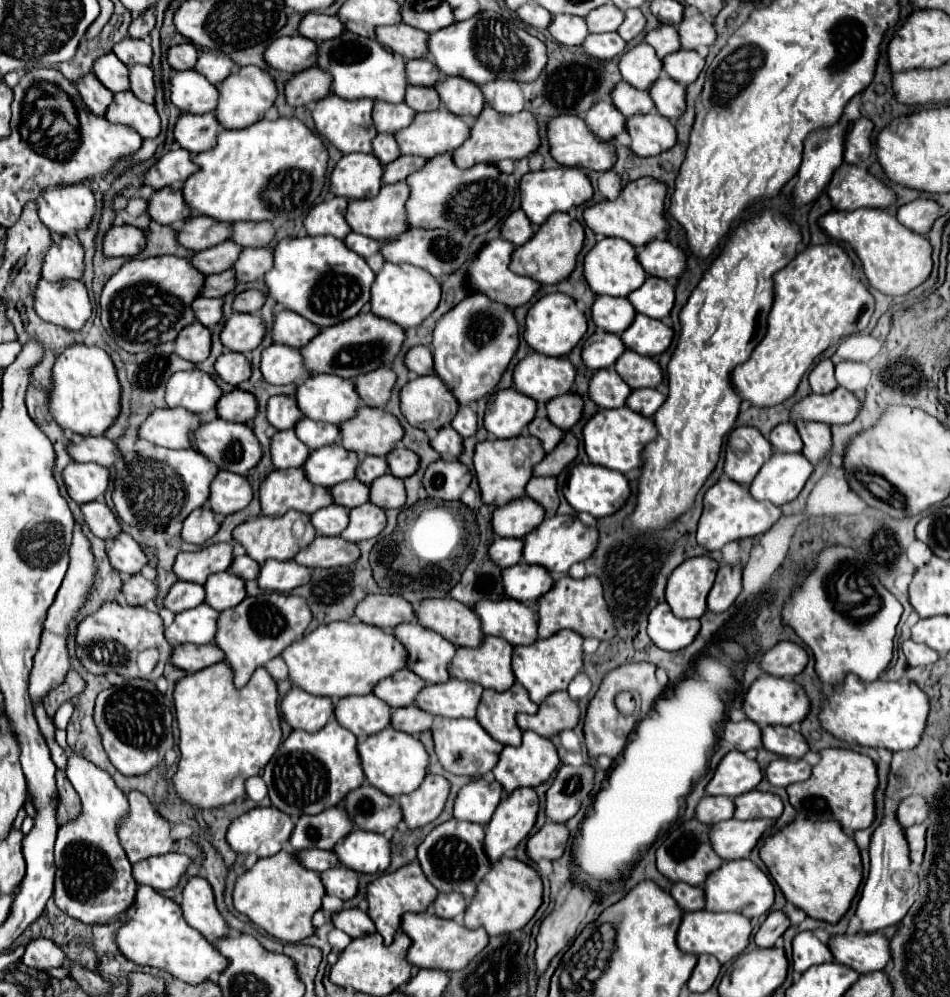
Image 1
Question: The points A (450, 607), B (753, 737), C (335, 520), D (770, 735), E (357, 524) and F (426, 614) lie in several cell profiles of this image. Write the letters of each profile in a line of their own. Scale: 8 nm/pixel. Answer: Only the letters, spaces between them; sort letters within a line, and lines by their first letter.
A F
B
C
D
E

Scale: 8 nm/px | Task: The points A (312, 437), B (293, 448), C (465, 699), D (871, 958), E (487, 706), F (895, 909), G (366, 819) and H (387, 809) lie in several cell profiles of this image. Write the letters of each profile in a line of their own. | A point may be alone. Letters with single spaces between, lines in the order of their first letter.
A
B
C
D
E
F
G H

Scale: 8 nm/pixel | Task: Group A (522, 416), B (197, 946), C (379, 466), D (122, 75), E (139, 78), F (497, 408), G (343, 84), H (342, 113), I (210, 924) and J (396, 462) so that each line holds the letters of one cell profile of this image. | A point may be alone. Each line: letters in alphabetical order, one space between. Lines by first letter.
A F
B
C
D
E
G
H
I
J

